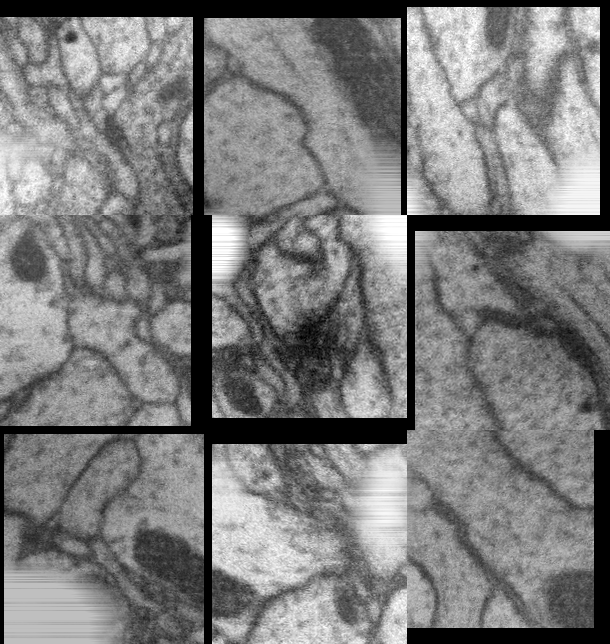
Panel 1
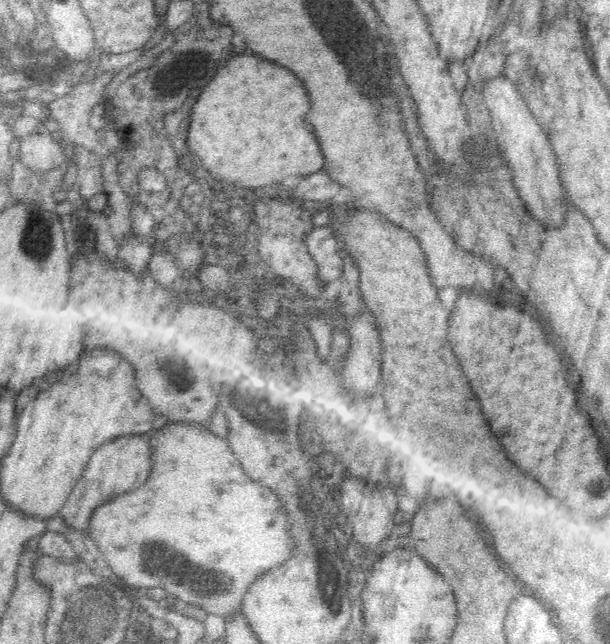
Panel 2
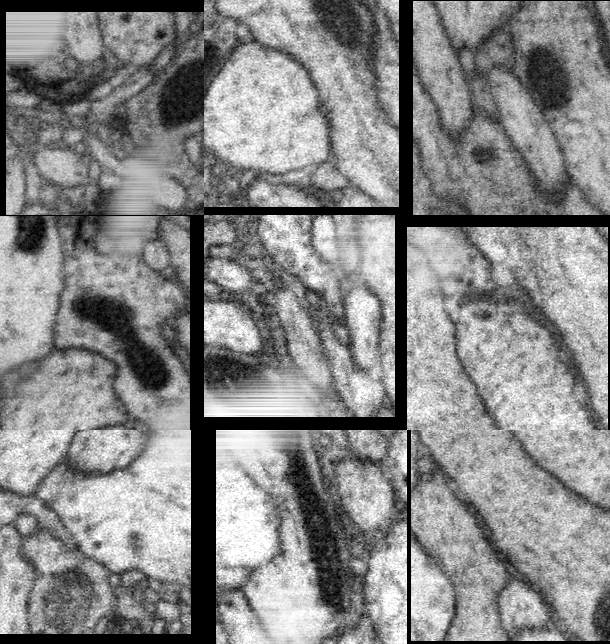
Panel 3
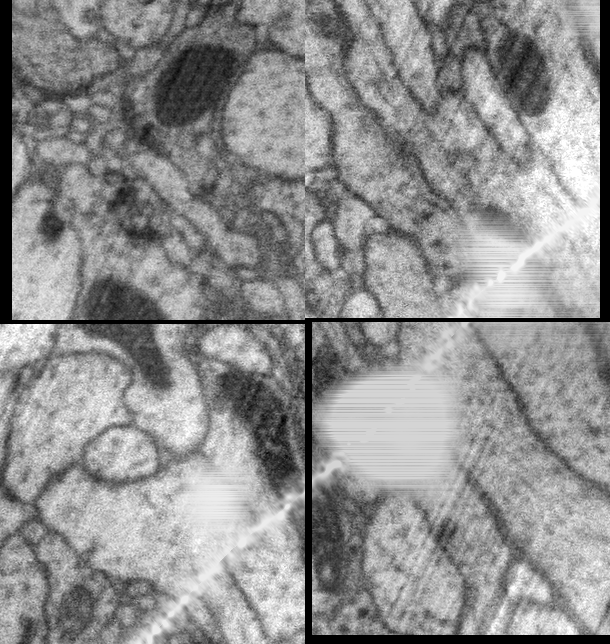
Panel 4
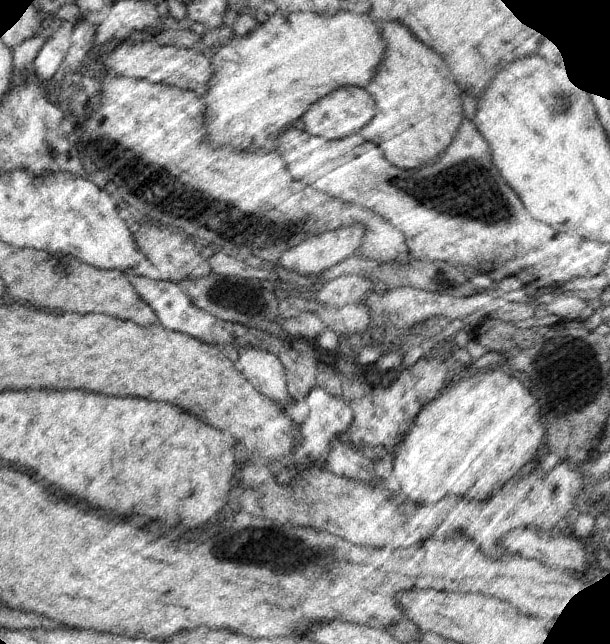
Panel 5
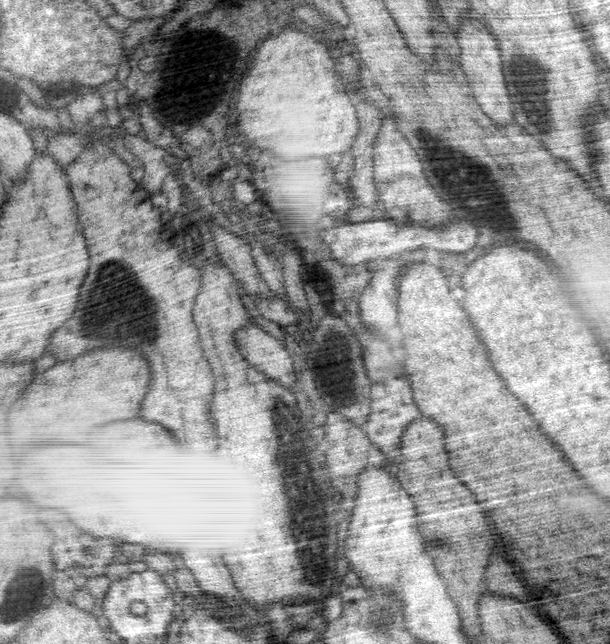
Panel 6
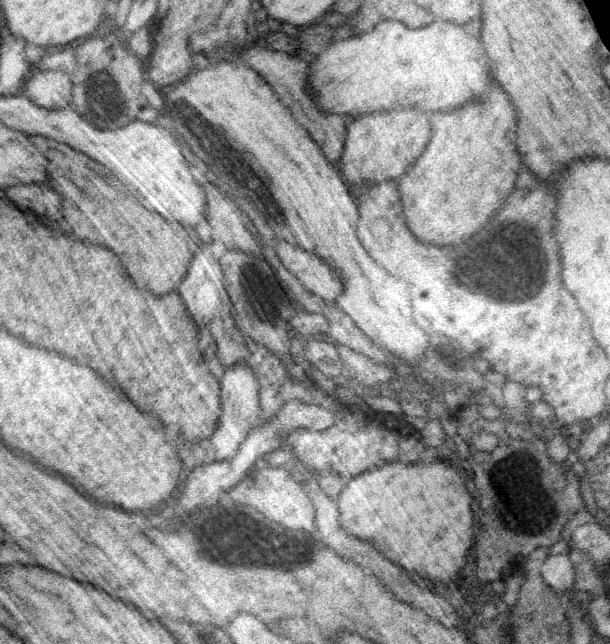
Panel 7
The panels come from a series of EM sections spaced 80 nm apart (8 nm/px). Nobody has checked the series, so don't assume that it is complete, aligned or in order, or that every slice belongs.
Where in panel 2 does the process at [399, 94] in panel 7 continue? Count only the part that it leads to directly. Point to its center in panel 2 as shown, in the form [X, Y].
[199, 528]

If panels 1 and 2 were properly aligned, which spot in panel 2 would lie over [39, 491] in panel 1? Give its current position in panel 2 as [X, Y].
[35, 498]

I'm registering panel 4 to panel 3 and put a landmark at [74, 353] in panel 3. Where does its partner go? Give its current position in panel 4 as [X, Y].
[82, 359]

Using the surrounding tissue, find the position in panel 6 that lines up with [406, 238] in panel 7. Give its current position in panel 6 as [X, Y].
[162, 363]

